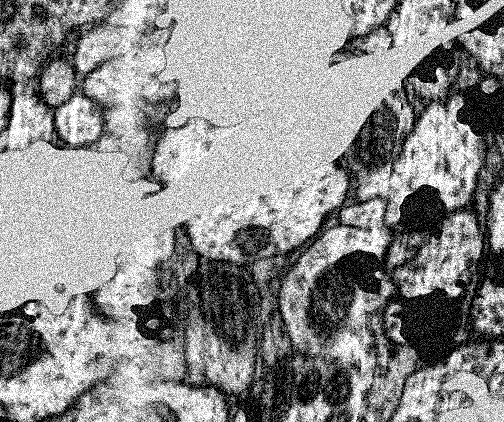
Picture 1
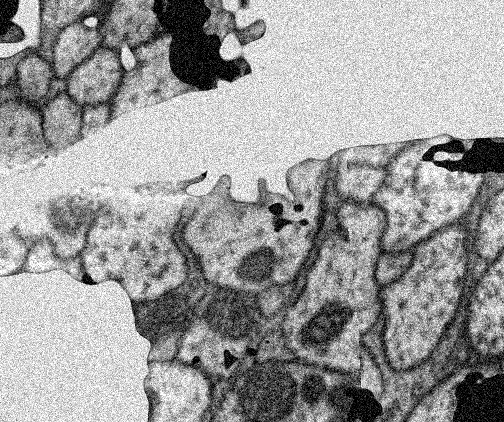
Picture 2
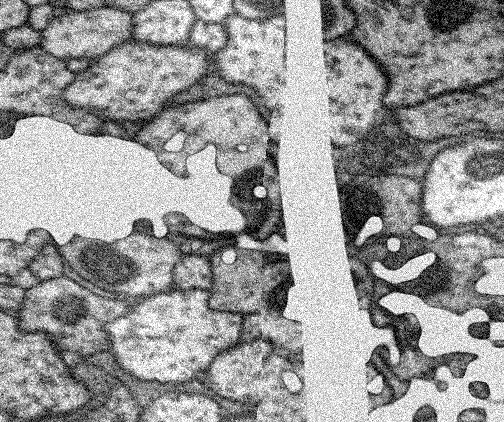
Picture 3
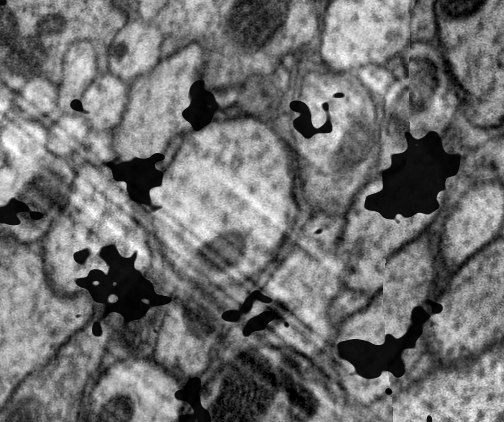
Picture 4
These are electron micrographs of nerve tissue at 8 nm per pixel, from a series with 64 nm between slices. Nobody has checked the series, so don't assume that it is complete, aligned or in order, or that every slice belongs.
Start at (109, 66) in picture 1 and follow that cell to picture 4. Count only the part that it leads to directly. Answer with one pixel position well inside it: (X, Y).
(102, 106)

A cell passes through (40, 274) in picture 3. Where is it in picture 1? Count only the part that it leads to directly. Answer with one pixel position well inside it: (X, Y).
(379, 45)

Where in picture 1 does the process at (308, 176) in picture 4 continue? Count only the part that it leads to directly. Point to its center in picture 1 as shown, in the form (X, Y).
(373, 142)

